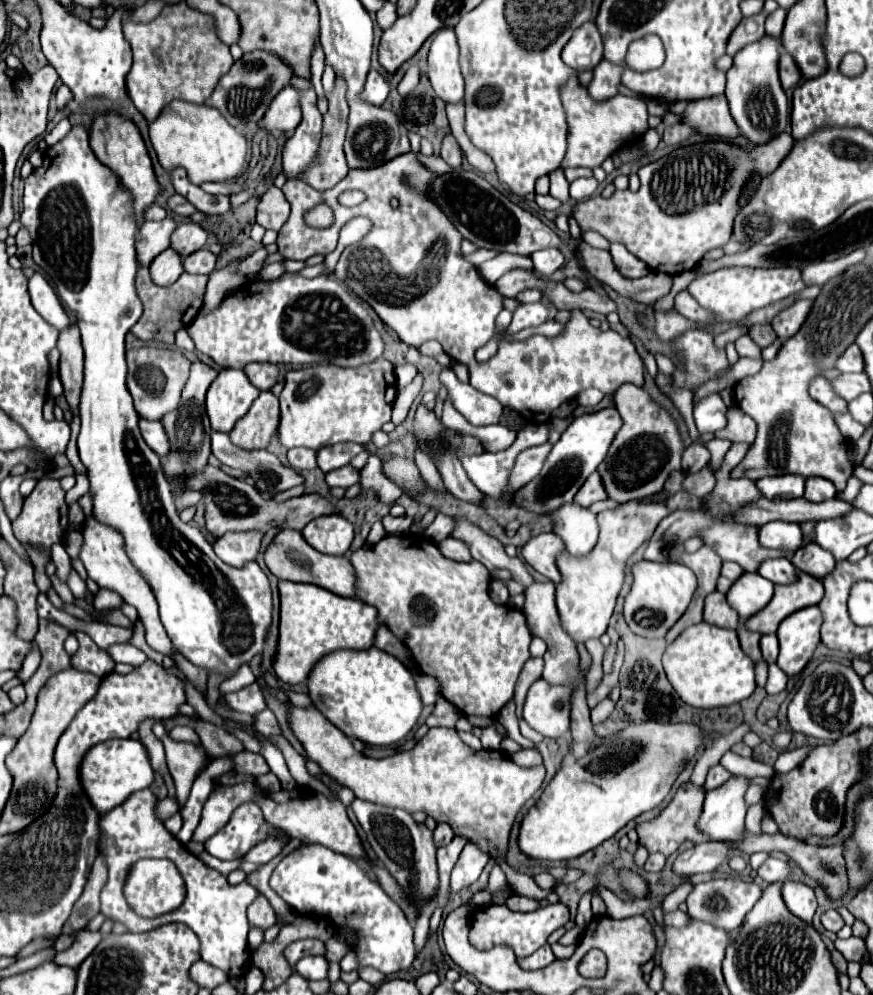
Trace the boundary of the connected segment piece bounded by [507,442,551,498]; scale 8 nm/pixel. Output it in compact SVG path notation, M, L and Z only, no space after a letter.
M545 442L541 446L533 446L533 448L525 448L517 458L515 458L515 466L509 474L509 484L507 484L507 498L519 490L521 486L525 486L529 480L533 480L533 476L539 474L547 454L551 450L551 444Z

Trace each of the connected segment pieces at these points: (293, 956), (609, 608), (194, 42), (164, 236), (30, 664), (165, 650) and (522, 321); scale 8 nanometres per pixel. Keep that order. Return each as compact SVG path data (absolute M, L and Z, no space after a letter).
M299 940L299 942L293 942L285 948L285 960L289 962L291 968L295 968L297 960L305 958L305 956L311 956L311 950L313 954L323 954L325 952L325 944L319 942L319 940Z
M627 502L615 510L603 510L597 514L601 526L599 542L585 558L573 558L567 552L559 554L557 568L561 572L561 582L557 584L557 610L563 630L577 642L583 644L591 638L605 634L609 618L615 608L617 594L623 584L623 570L627 568L627 558L649 540L655 526L669 514L665 502L647 504L647 502Z
M185 2L165 6L151 22L133 22L130 14L129 11L124 13L122 29L133 48L133 68L127 76L127 92L137 110L153 122L171 100L205 104L221 76L229 72L235 62L229 54L229 46L217 38L213 18L189 8Z
M167 216L159 222L149 220L139 228L139 242L137 246L137 260L139 264L149 266L151 260L161 254L163 250L167 250L171 246L171 232L175 232L177 222Z
M33 640L31 644L32 649L26 656L21 669L17 673L17 677L22 681L22 683L27 682L31 678L41 662L41 653L36 642Z
M87 516L85 518L85 524L83 524L83 544L81 544L81 552L79 552L79 560L83 562L85 570L87 570L87 576L91 580L95 580L99 584L99 588L105 588L105 590L113 590L113 592L119 592L121 598L135 606L137 608L137 614L139 614L139 620L143 622L145 626L145 636L147 636L147 644L161 652L161 654L169 654L173 650L171 646L171 640L159 620L159 612L157 612L157 600L153 596L153 590L149 588L149 582L141 576L141 572L131 564L127 552L125 552L125 544L123 544L123 536L121 532L117 532L115 528L107 526L107 524L101 524L99 520L95 520L93 516Z
M539 300L535 304L519 304L517 310L513 312L513 320L507 330L513 334L523 328L541 326L543 322L547 322L547 318L549 318L549 308L545 300Z

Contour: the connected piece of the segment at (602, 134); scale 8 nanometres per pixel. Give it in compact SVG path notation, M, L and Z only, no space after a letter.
M573 78L563 88L561 98L565 104L567 124L569 124L567 154L565 154L561 168L586 167L594 169L600 166L605 158L609 158L613 152L617 152L625 142L639 140L649 130L647 104L643 98L617 94L617 96L613 96L613 100L595 102L595 100L591 100L587 88L581 88L577 84L577 78Z

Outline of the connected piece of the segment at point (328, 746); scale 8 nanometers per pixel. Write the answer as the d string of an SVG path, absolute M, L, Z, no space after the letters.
M289 706L291 710L291 728L295 736L301 740L303 748L307 750L309 760L317 762L325 774L339 780L343 786L351 788L357 798L369 800L373 804L381 804L387 808L401 808L409 814L425 812L435 822L445 822L453 828L455 836L465 836L467 842L473 842L491 856L491 852L499 850L501 854L509 848L511 828L515 824L515 818L523 804L541 788L545 778L545 766L533 766L523 768L517 766L505 752L499 750L471 750L457 734L457 730L451 728L429 728L429 732L417 742L417 746L411 752L393 754L387 758L367 758L361 752L357 752L349 740L337 726L333 726L319 710L315 708L297 708Z

